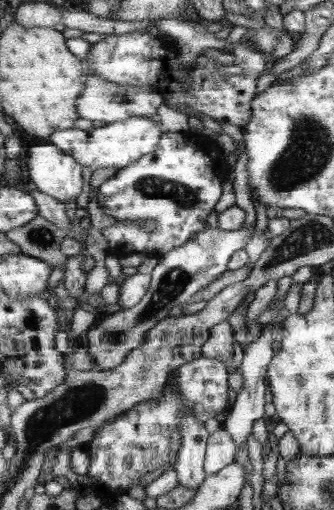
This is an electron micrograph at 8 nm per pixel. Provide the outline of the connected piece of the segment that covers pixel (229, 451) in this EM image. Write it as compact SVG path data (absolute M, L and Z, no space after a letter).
M221 427L208 437L203 469L207 475L222 471L236 460L237 444L227 429Z

